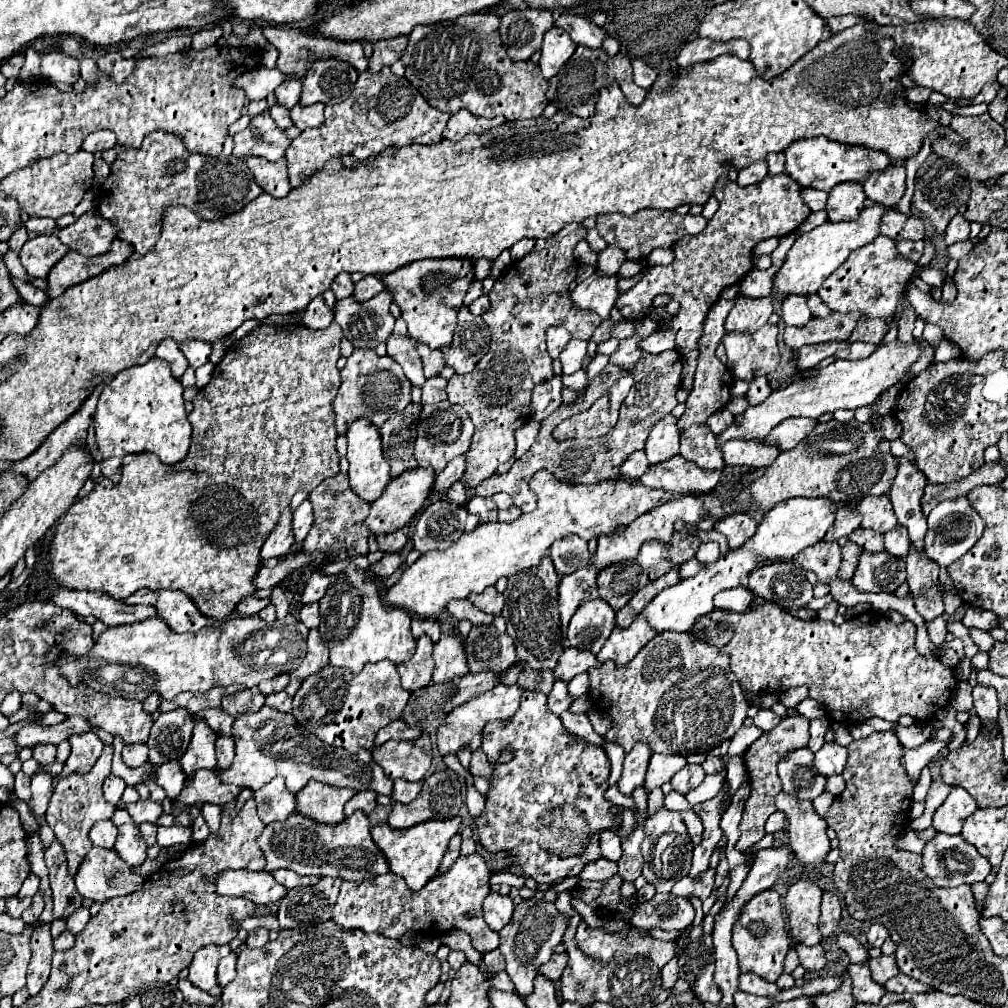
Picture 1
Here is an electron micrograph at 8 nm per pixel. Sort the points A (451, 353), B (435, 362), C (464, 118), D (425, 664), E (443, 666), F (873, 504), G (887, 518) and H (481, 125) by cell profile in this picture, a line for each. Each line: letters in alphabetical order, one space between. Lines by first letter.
A
B
C H
D
E
F G

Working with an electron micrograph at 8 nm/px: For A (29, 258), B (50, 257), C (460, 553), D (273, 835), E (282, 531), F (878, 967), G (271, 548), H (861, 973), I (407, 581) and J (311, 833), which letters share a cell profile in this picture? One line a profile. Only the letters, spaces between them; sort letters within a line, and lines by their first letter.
A B
C I
D J
E G
F
H

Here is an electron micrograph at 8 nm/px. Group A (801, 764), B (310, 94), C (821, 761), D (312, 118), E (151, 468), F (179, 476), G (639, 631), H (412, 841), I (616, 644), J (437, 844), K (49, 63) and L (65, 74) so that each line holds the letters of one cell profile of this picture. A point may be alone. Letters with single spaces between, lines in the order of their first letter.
A
B
C
D
E F
G I
H J
K L

